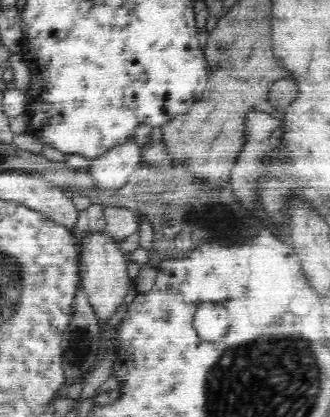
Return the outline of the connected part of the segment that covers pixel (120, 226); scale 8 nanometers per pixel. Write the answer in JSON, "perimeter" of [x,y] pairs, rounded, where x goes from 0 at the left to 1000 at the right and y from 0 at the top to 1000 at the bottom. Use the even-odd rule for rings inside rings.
{"perimeter":[[[315,489],[318,559],[358,580],[412,561],[421,554],[418,513],[403,501]]]}

